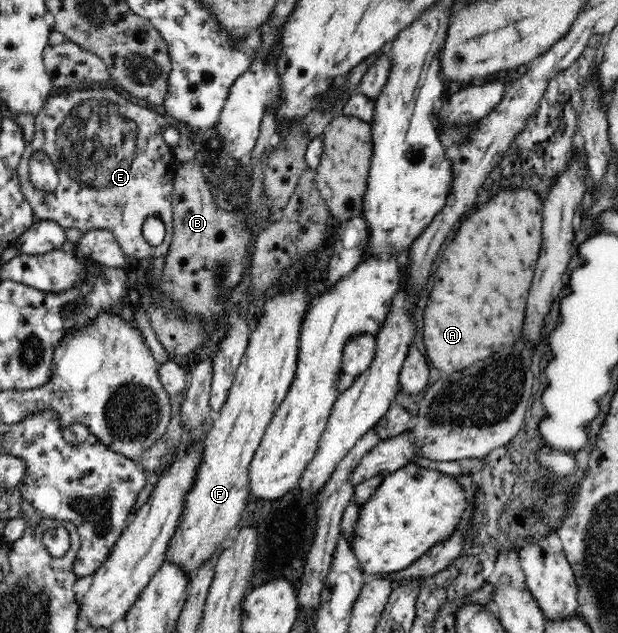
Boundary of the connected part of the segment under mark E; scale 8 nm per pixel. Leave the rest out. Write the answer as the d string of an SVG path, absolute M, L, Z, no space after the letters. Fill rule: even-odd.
M113 85L108 86L94 86L89 88L74 89L73 91L59 91L50 95L47 99L46 105L42 110L42 113L34 118L35 135L33 136L32 142L24 148L24 153L22 154L19 166L18 166L18 177L20 180L21 191L25 195L25 198L29 201L31 208L33 209L33 214L38 219L47 219L57 222L63 228L77 228L81 232L86 233L93 229L110 230L117 239L117 242L121 245L122 251L127 256L133 256L137 260L145 260L146 258L159 257L162 258L168 253L172 234L174 231L173 226L173 205L172 205L172 194L175 190L175 175L178 169L178 162L175 157L171 154L171 146L168 146L163 139L163 132L169 128L167 120L163 118L160 113L154 112L151 109L147 109L143 106L131 103L126 98L127 94ZM35 150L42 150L45 154L49 155L49 158L53 161L55 168L58 172L58 177L60 178L60 184L57 186L55 191L45 192L39 191L39 188L35 187L31 183L30 174L28 171L28 162L30 156L35 153ZM149 216L157 216L166 228L165 239L159 246L151 246L143 236L142 226L146 218Z

